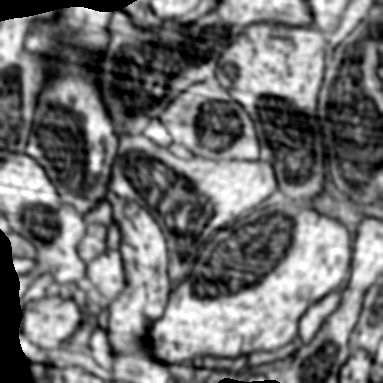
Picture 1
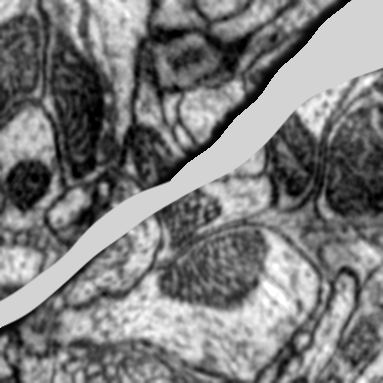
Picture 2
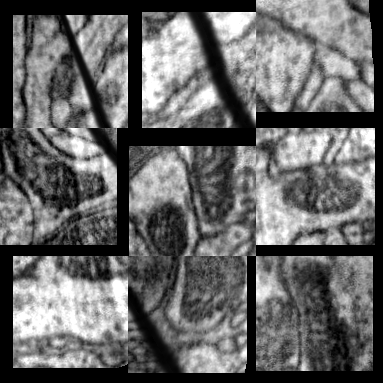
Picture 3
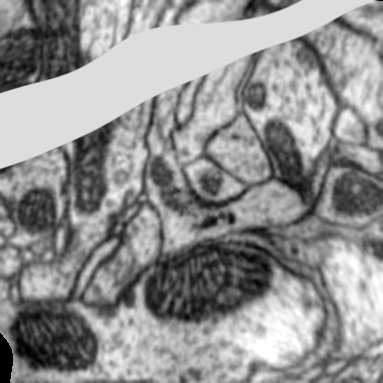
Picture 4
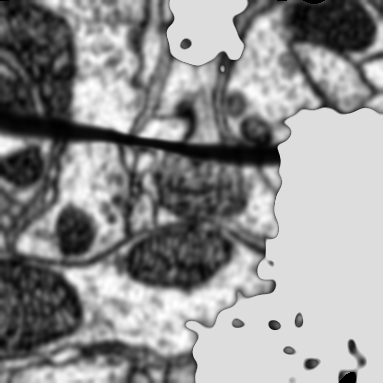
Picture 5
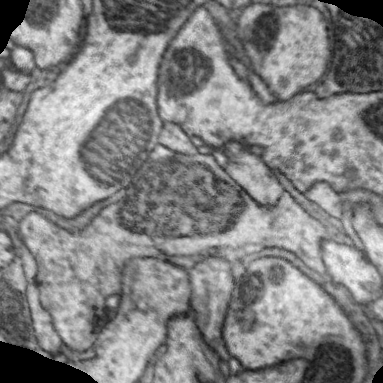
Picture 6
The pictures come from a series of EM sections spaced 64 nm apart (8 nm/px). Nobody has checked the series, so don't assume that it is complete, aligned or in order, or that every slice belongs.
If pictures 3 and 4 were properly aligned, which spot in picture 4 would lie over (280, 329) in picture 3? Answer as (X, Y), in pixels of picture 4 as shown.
(28, 54)

